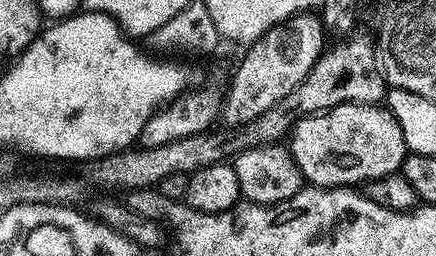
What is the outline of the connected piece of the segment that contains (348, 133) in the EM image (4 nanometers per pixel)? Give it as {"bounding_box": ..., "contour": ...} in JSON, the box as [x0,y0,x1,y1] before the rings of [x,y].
{"bounding_box":[290,103,409,187],"contour":[[[343,103],[316,115],[305,115],[290,132],[290,150],[298,161],[305,180],[314,187],[347,187],[363,185],[370,179],[395,175],[404,166],[404,156],[409,154],[402,137],[402,125],[398,125],[387,106],[375,103]]]}

